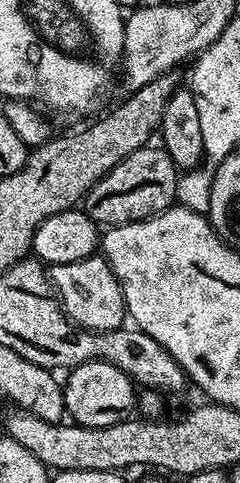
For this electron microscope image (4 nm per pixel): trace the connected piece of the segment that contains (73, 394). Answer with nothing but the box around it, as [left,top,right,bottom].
[63,362,138,428]

